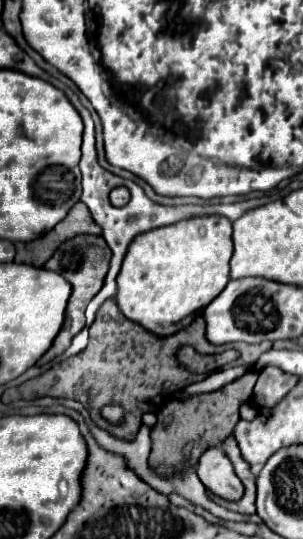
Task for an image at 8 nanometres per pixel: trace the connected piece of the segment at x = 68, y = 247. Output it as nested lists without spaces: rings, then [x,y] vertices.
[[[80,234],[80,236],[74,236],[74,238],[66,240],[66,242],[62,242],[60,248],[52,254],[52,258],[44,264],[44,268],[54,270],[54,272],[60,272],[72,284],[72,294],[70,294],[70,300],[68,300],[64,326],[58,332],[58,336],[54,338],[52,346],[48,348],[48,352],[38,360],[38,364],[48,364],[52,358],[56,358],[58,354],[62,354],[64,348],[68,348],[72,336],[76,336],[84,328],[84,308],[88,306],[88,302],[92,300],[92,296],[102,288],[104,276],[106,276],[108,266],[110,266],[110,256],[112,256],[110,254],[110,248],[102,240],[102,236]]]

